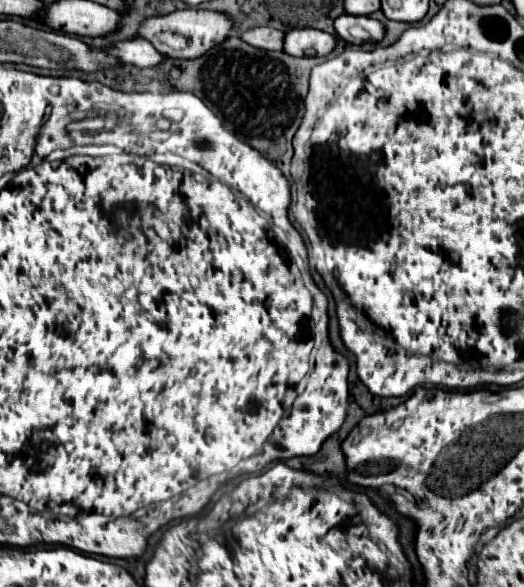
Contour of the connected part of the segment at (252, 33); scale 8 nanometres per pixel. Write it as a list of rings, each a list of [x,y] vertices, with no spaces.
[[[262,28],[262,30],[248,30],[242,34],[244,42],[250,42],[250,46],[258,46],[262,50],[284,50],[284,32],[274,28]]]

